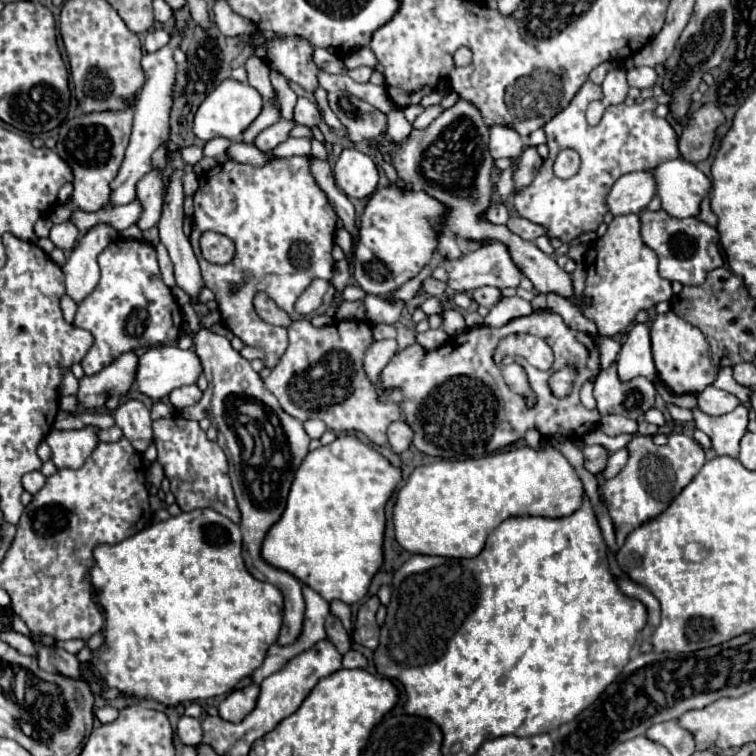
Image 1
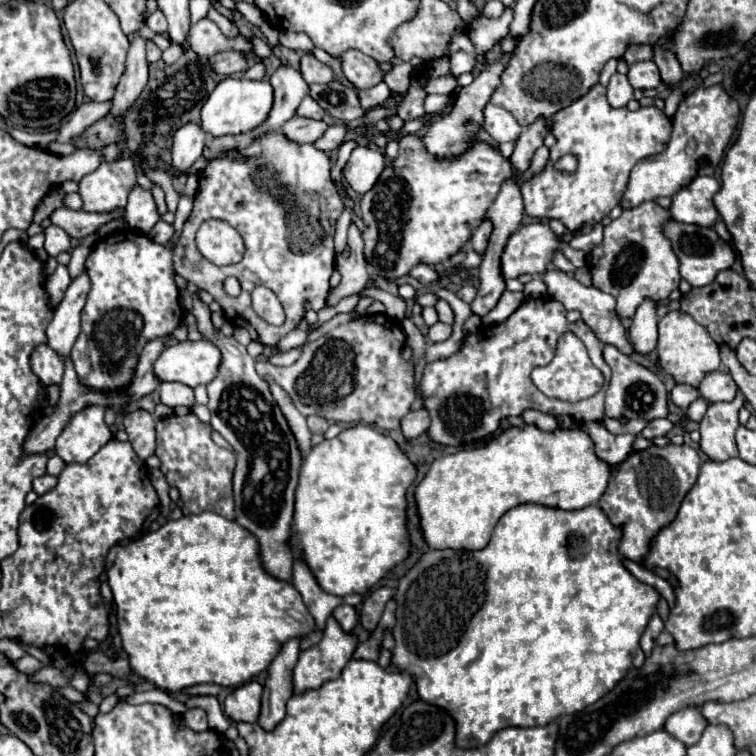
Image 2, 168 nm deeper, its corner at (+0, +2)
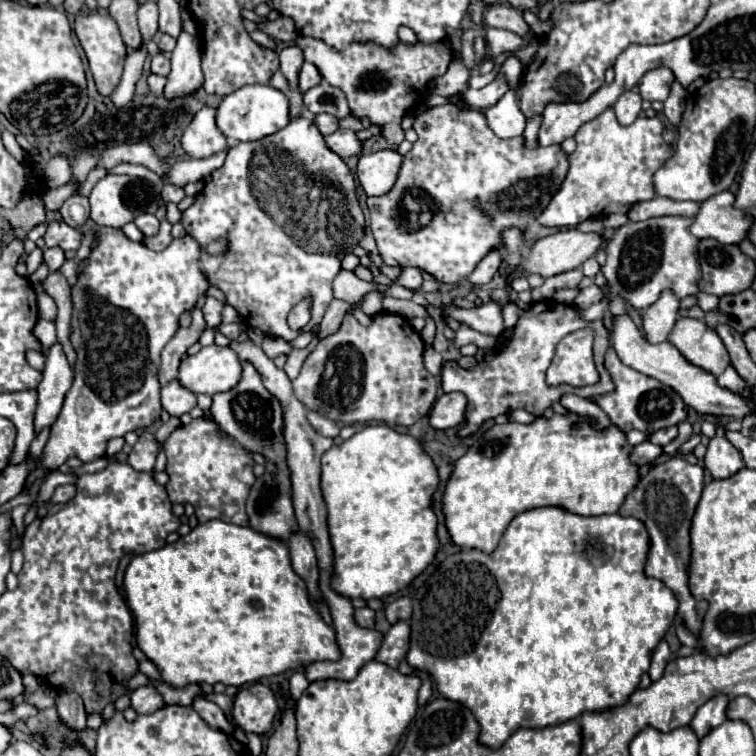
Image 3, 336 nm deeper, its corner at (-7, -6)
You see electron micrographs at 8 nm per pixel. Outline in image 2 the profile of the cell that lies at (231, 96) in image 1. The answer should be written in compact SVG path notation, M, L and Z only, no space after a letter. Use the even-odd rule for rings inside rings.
M225 78L217 84L201 110L201 128L211 136L251 132L259 124L263 124L263 120L267 120L267 112L271 112L271 106L273 88L267 80L257 82L249 78Z

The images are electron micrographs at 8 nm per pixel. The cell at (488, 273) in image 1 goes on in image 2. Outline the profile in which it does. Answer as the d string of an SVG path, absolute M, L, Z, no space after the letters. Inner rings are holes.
M545 222L521 226L505 246L501 258L503 276L517 278L521 274L543 274L555 252L561 250L561 244L561 236Z

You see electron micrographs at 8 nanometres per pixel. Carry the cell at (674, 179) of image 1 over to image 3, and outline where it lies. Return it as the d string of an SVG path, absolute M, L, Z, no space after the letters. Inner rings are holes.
M728 190L704 200L692 220L690 232L696 238L714 238L722 244L738 244L752 224L750 212L734 208L734 194Z

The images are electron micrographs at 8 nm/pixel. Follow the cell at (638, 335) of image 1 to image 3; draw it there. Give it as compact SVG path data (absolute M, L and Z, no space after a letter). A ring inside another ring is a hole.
M662 292L662 296L644 312L644 338L652 344L664 342L678 320L680 300L672 292Z

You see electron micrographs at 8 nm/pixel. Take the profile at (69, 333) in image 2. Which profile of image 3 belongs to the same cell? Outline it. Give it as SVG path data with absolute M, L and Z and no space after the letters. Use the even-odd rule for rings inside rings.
M56 342L46 352L42 382L36 388L38 390L38 406L36 406L36 418L34 418L36 432L40 432L44 426L54 424L54 420L58 418L58 412L62 410L66 392L72 386L72 380L74 380L74 374L68 366L62 344Z

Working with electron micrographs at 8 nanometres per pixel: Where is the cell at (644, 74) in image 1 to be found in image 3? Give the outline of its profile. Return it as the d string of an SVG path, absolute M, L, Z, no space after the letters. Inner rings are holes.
M654 68L650 72L646 72L642 76L642 80L638 82L638 88L640 88L640 96L648 102L654 102L654 100L660 100L664 102L668 92L670 92L670 84L674 82L674 74L668 70L668 68Z

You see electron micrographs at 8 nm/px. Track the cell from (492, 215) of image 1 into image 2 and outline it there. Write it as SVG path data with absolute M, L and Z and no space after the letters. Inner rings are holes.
M483 220L481 226L473 232L471 246L473 246L473 250L475 250L479 256L483 256L483 252L485 252L485 248L487 248L487 242L489 242L489 234L491 234L491 230L493 230L493 224L491 224L489 220Z

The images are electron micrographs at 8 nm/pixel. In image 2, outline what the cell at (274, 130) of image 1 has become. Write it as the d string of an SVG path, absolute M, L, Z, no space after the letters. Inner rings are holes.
M295 116L295 118L291 118L289 122L285 122L281 126L281 132L289 140L303 144L303 142L315 142L315 140L319 140L325 134L327 128L329 126L323 120L309 120L309 118Z

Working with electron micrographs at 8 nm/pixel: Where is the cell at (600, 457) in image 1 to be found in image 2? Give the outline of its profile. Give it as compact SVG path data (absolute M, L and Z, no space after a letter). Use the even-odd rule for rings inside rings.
M585 422L583 430L587 430L589 436L593 438L597 456L609 464L621 464L633 452L635 436L631 434L615 436L609 430L605 430L599 422L591 422L591 424Z

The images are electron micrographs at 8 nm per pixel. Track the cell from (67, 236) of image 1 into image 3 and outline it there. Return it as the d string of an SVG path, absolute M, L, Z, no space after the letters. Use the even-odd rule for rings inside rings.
M46 248L44 250L44 260L48 262L50 270L58 270L64 264L66 256L64 256L64 250L62 248Z

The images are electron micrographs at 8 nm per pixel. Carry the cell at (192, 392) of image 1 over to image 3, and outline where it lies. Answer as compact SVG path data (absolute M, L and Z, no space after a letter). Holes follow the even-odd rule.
M172 380L170 384L166 384L166 388L162 388L162 408L170 416L182 416L190 412L194 406L196 406L196 394L182 388L178 380Z

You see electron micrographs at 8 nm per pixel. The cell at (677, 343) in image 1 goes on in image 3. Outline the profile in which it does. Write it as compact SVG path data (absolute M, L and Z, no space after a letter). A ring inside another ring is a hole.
M678 318L668 340L690 364L710 372L712 376L720 376L730 366L724 342L702 320Z

